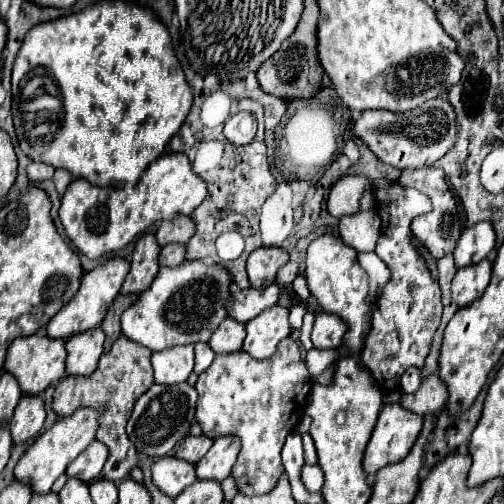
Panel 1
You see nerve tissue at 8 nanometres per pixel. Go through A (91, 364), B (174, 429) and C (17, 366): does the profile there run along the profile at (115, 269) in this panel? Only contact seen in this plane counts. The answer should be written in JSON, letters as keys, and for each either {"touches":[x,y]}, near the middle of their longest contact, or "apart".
{"A":{"touches":[82,331]},"B":"apart","C":{"touches":[56,337]}}

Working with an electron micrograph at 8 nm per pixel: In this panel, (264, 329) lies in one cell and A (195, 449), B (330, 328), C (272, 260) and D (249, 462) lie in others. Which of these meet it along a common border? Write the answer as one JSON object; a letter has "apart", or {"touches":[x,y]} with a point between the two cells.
{"A":"apart","B":"apart","C":"apart","D":{"touches":[266,357]}}

